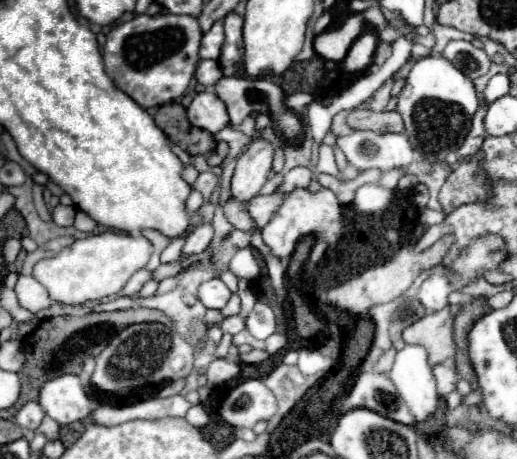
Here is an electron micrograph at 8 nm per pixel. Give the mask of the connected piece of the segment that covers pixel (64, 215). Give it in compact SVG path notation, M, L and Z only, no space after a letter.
M58 204L52 212L52 218L58 226L72 226L74 224L74 216L76 216L76 208L74 206L62 206Z

